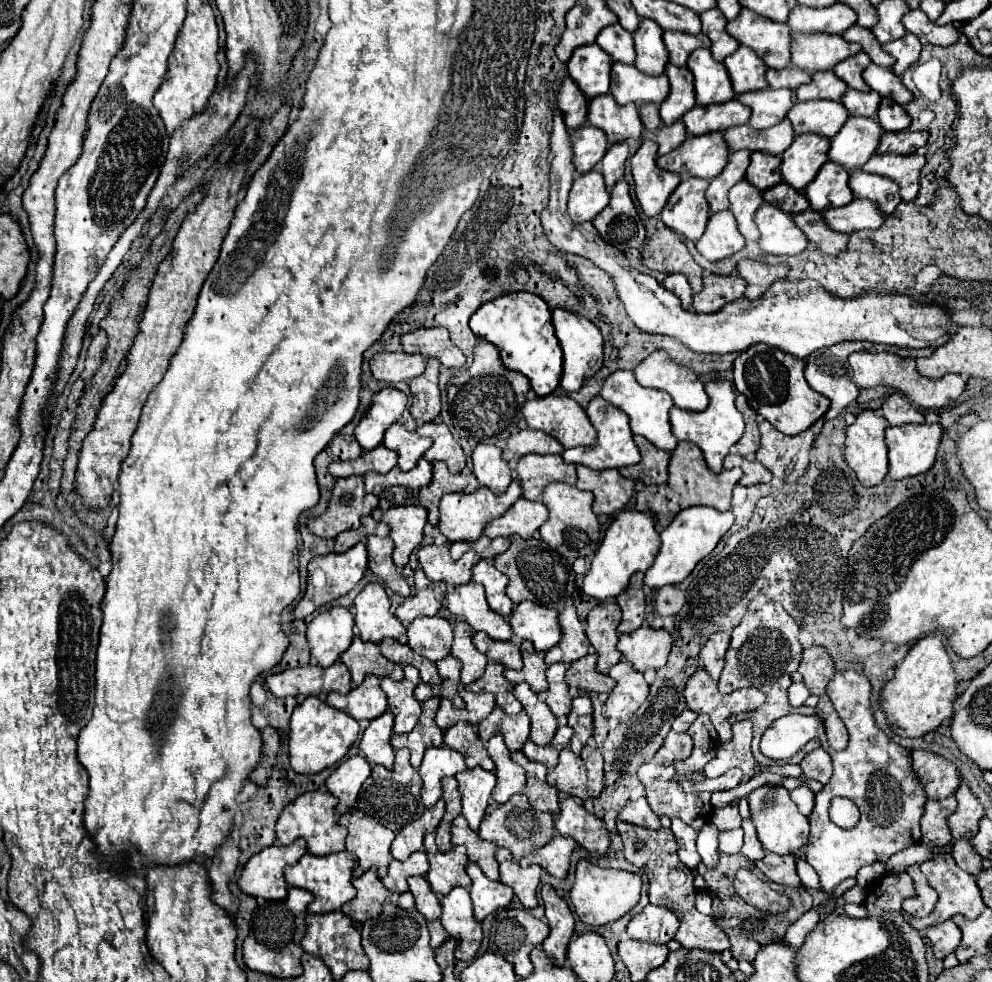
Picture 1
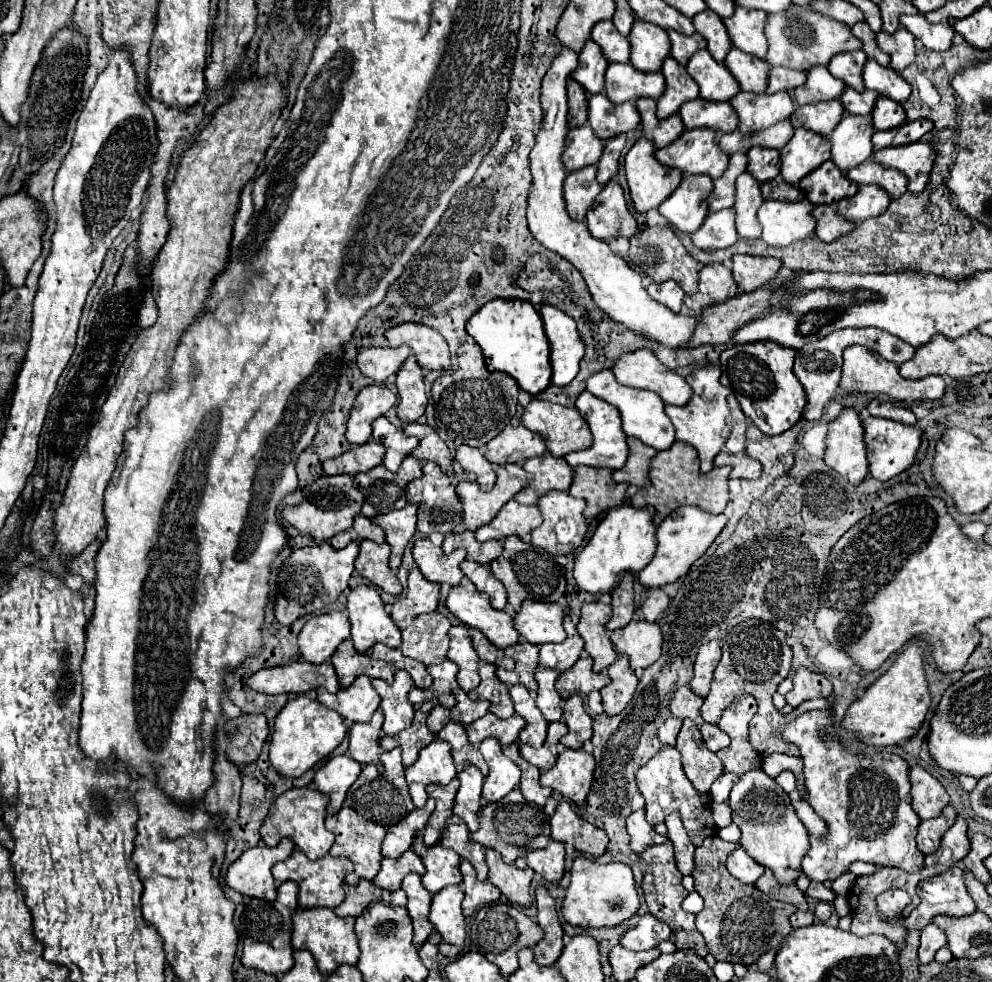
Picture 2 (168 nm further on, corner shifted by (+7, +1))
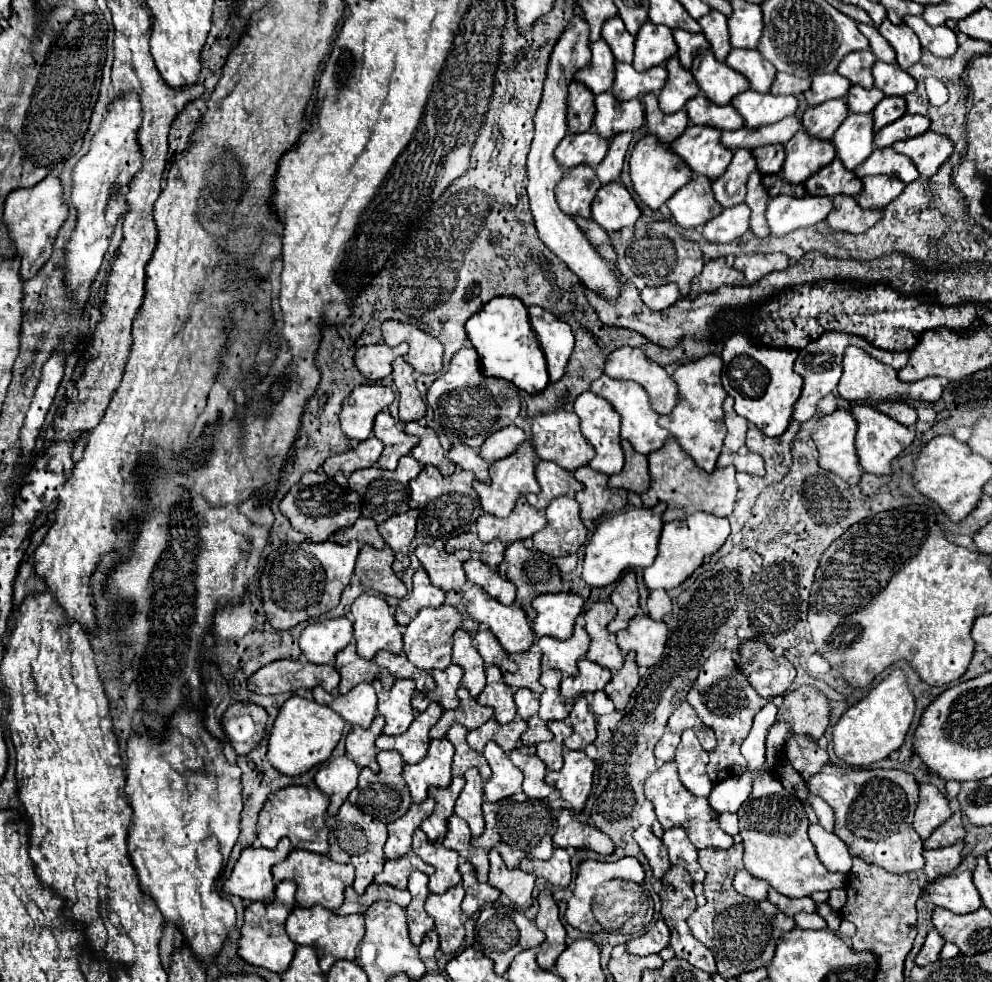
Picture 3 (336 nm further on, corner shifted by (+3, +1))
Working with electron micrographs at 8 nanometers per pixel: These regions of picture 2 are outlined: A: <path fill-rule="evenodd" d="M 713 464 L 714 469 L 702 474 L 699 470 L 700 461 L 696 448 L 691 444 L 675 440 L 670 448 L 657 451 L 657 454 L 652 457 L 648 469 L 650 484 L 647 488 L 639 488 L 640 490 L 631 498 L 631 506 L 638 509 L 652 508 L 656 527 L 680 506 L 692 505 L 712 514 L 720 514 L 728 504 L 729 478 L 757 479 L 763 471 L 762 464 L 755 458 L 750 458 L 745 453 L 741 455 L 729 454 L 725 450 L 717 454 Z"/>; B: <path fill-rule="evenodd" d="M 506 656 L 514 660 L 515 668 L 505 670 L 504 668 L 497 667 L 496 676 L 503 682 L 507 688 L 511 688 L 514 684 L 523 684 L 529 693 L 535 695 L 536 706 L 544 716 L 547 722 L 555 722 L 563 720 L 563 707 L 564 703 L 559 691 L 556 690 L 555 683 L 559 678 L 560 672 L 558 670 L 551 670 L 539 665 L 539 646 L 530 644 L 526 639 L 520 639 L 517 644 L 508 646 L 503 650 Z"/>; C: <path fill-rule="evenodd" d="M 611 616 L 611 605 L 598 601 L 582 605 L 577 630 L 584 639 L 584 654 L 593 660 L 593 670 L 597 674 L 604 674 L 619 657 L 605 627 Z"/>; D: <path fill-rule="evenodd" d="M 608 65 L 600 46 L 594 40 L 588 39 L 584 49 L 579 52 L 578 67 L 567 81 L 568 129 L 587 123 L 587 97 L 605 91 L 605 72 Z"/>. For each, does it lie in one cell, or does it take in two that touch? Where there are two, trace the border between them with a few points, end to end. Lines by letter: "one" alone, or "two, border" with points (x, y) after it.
A: two, border (715, 467), (727, 464), (731, 468), (728, 474), (729, 477)
B: two, border (539, 665), (534, 670), (534, 679), (537, 684), (535, 695)
C: one
D: two, border (570, 77), (580, 85), (588, 95)

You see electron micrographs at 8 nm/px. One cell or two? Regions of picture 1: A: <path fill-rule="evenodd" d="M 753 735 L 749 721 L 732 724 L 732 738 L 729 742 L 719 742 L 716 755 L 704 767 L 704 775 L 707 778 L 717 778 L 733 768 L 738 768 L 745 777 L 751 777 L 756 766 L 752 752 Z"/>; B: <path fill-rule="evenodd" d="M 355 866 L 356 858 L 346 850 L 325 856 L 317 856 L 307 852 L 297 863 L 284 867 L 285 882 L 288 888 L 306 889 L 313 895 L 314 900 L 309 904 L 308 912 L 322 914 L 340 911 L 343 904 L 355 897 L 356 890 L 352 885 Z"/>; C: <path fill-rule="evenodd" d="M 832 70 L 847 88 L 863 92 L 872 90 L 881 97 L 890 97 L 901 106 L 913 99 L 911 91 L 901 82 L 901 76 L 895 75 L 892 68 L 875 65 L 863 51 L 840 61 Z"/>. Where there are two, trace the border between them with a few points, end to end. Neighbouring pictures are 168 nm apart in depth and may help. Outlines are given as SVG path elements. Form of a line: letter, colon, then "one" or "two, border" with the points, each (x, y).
A: one
B: one
C: two, border (871, 61), (861, 73), (864, 82), (870, 89)

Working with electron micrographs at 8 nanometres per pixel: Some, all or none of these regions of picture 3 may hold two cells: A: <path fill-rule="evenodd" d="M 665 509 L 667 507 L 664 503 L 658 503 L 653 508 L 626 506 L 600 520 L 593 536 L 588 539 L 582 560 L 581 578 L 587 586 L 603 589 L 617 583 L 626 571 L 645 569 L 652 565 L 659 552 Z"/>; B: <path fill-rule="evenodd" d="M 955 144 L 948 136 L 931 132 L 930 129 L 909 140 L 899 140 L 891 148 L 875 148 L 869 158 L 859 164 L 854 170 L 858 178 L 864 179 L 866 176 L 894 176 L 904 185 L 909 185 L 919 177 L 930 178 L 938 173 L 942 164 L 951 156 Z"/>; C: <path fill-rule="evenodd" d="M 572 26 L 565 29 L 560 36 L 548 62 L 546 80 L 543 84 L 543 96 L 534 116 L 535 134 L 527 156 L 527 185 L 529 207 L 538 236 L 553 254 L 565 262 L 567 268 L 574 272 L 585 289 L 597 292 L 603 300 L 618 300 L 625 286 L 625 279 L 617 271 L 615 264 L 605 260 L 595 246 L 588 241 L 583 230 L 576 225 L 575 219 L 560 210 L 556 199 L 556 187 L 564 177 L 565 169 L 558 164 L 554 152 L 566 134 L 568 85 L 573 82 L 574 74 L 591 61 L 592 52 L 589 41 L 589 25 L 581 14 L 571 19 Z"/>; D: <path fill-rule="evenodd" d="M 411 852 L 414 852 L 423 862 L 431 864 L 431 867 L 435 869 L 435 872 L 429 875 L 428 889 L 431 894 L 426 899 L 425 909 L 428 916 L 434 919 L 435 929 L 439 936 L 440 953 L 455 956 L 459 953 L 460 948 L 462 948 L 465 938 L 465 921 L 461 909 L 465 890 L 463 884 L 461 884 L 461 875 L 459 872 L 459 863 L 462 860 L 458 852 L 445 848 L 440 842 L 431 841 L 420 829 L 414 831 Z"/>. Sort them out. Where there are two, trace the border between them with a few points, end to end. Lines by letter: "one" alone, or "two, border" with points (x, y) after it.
A: one
B: two, border (891, 148), (905, 155), (913, 164), (919, 176)
C: one
D: two, border (460, 884), (457, 883), (440, 893), (431, 894)

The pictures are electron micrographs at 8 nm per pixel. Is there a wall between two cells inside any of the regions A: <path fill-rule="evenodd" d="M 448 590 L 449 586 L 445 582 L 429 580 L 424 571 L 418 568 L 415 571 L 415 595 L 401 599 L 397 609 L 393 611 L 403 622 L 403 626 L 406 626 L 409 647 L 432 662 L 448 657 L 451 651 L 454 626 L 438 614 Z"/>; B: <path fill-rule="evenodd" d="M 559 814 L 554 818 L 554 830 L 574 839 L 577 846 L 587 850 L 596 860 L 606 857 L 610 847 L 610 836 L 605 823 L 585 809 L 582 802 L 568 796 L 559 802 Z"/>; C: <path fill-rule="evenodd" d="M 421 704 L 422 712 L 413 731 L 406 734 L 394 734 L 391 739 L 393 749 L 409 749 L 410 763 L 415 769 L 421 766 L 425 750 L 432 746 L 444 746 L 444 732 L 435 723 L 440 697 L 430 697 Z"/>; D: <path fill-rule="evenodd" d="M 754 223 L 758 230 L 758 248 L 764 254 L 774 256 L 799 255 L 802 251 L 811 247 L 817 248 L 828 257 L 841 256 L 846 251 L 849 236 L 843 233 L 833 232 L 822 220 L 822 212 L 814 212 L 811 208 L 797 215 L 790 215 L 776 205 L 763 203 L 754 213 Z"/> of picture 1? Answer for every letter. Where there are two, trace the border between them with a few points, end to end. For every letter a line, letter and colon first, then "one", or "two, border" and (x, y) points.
A: two, border (437, 614), (416, 616), (406, 626)
B: one
C: one
D: two, border (792, 215), (793, 223), (804, 234), (810, 244)

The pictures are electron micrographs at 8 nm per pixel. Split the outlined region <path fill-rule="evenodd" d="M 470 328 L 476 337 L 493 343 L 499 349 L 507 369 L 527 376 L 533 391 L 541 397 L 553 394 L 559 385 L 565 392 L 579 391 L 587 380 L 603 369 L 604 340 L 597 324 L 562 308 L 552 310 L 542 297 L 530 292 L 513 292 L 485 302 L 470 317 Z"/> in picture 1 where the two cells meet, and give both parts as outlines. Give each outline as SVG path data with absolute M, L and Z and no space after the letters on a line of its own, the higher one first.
M513 292L481 305L472 317L470 328L476 337L493 343L507 369L529 378L536 395L553 394L562 376L562 349L552 324L552 309L547 302L530 292Z
M562 308L552 310L552 324L563 353L560 387L565 392L579 391L587 380L603 369L604 340L601 331L593 321Z

